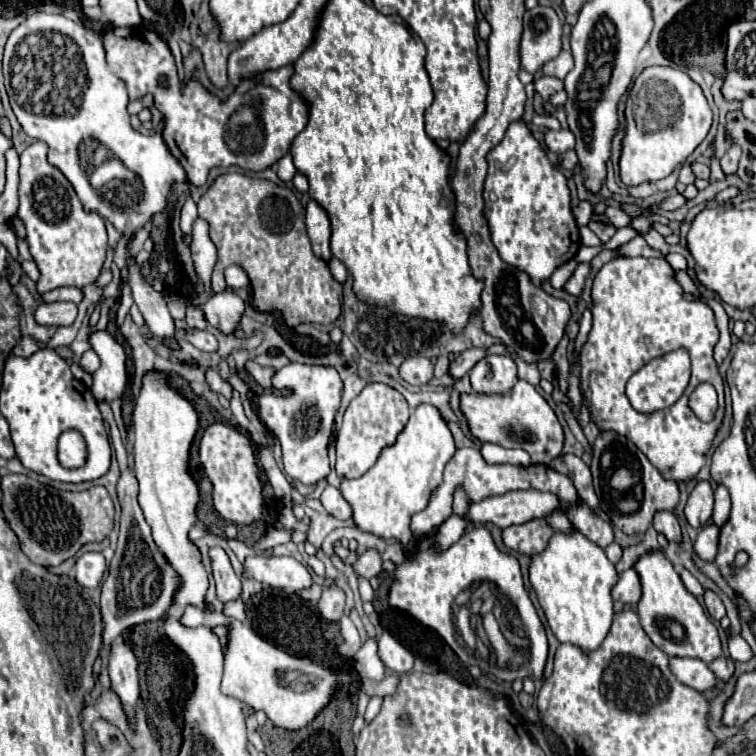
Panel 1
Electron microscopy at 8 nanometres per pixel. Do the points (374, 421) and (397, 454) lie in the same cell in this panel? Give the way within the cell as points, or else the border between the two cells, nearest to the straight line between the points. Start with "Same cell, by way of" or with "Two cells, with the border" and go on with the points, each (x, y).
Two cells, with the border (349, 480), (357, 479), (364, 475), (368, 469), (371, 469), (376, 464), (380, 453), (386, 447), (396, 444), (398, 435), (408, 424), (411, 412)

